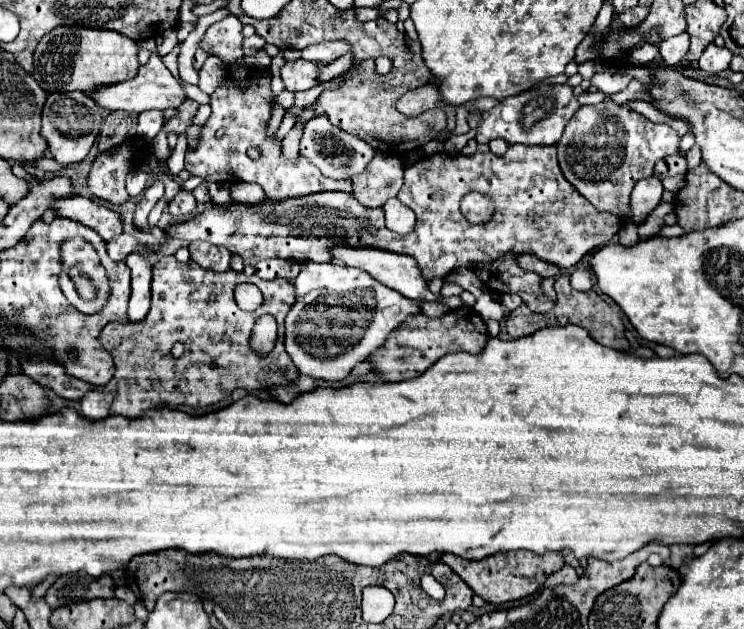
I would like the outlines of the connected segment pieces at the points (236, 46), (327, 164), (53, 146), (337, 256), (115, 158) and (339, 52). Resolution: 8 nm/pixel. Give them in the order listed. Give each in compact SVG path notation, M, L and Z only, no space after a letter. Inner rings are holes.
M229 14L221 22L215 22L207 28L199 46L207 54L219 56L225 64L233 64L239 58L243 58L241 28L243 28L241 20L237 20L237 16L233 16L233 14Z
M315 116L307 122L303 130L301 154L329 178L351 178L353 174L363 172L365 164L375 156L375 150L367 146L363 140L357 140L355 136L341 132L341 128L333 128L333 124L325 120L325 116Z
M55 92L47 96L43 108L43 128L41 136L49 142L49 152L57 162L63 164L77 164L85 160L89 150L93 148L99 128L101 128L101 108L95 104L93 98L85 96L85 92Z
M333 248L333 262L343 264L343 266L353 266L359 270L369 272L375 280L379 280L381 284L401 292L403 296L411 298L411 300L427 300L427 302L439 302L443 306L447 306L449 310L463 306L459 296L451 296L451 298L443 298L441 294L433 294L427 286L427 282L421 276L421 270L417 266L417 262L411 256L393 256L393 252L381 252L381 250L373 250L373 248Z
M129 142L121 144L113 154L103 152L91 166L89 172L89 190L95 198L111 202L111 204L125 204L129 194L125 190L125 178L133 170L131 162L131 148Z
M321 42L321 44L313 44L301 50L301 58L309 60L309 62L317 62L317 64L331 64L335 58L343 56L349 52L349 44L341 44L341 42Z

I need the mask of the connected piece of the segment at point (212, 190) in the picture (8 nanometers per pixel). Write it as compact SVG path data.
M211 184L211 186L209 186L209 194L211 194L211 200L213 200L215 206L225 206L225 208L227 208L229 202L231 202L229 190L217 188L217 184Z

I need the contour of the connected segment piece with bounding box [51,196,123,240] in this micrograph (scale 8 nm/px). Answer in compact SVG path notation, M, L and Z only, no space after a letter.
M67 196L67 198L55 200L51 208L55 210L55 216L81 222L87 228L95 230L103 240L111 240L113 236L123 232L121 218L117 212L105 206L99 206L97 202L83 196Z

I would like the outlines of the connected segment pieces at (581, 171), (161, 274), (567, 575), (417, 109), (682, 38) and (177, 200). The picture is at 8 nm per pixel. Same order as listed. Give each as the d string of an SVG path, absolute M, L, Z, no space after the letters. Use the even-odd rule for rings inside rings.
M605 98L595 106L581 106L565 126L557 142L557 160L563 176L597 210L621 218L629 216L629 194L637 180L653 176L653 166L679 150L679 136L669 124L655 124L631 110L629 104L615 104Z
M165 256L153 266L153 300L151 300L151 310L141 322L111 322L101 330L101 340L105 340L105 350L111 352L113 362L115 362L115 376L113 380L97 390L115 390L117 396L111 404L113 416L125 416L125 418L139 418L143 412L151 408L179 408L179 406L211 406L217 402L223 402L231 398L231 392L235 388L247 388L247 390L263 390L271 386L289 386L297 380L299 372L291 362L291 356L285 350L285 316L289 308L295 304L295 286L289 280L275 278L275 280L261 280L259 276L251 278L253 282L259 284L259 290L263 292L263 304L255 312L243 312L235 300L233 300L233 290L237 284L247 282L243 272L209 272L201 268L197 262L179 262L175 256ZM263 314L275 316L279 324L279 336L273 352L267 358L261 358L249 350L249 336L251 328L257 322L257 318ZM175 342L183 342L185 346L185 356L173 358L171 348Z
M565 564L559 572L553 572L553 574L549 574L547 576L547 580L545 580L545 586L557 586L557 584L573 584L577 580L577 574L575 574L575 570L569 566L569 564Z
M425 84L421 88L409 90L405 92L405 96L401 96L395 106L403 116L419 116L431 108L437 108L439 104L439 96L437 96L437 88L433 88L433 84Z
M687 32L663 40L659 46L660 54L667 66L676 65L679 60L688 52L690 47L690 37Z
M179 190L177 196L169 202L169 212L175 220L183 220L195 212L195 206L197 206L197 202L195 202L193 194L187 190Z

